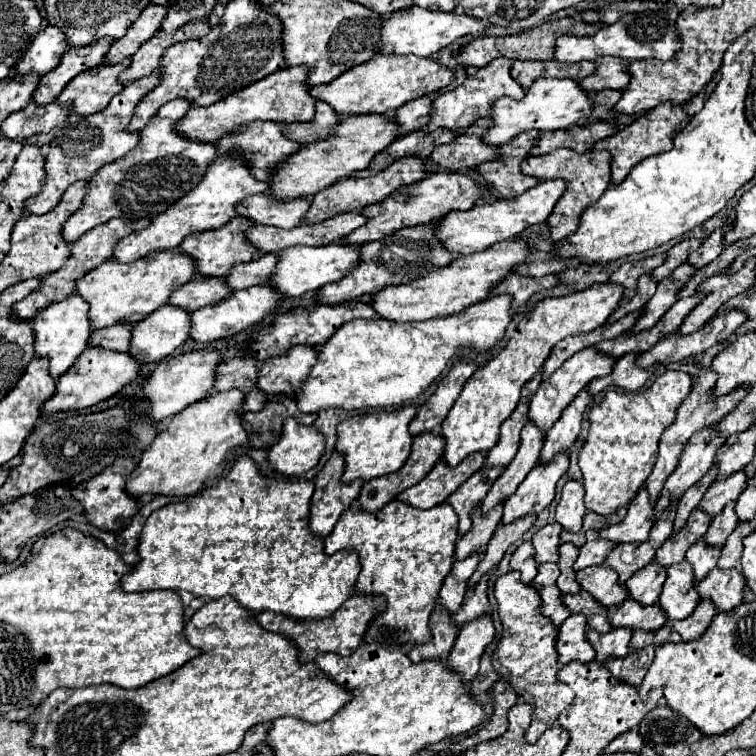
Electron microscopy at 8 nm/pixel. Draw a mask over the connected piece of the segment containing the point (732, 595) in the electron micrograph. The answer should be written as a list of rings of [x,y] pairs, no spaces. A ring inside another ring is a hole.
[[[713,568],[709,576],[697,584],[697,592],[701,600],[711,600],[715,604],[717,614],[729,612],[743,600],[743,574],[739,570],[719,570]]]

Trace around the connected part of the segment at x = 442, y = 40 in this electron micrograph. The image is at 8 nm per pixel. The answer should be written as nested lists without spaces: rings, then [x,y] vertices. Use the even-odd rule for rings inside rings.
[[[411,6],[405,10],[393,12],[383,22],[383,46],[379,46],[379,52],[383,54],[415,54],[415,56],[431,56],[439,52],[441,48],[449,46],[457,38],[465,34],[481,36],[485,32],[485,26],[479,18],[457,14],[457,12],[441,12],[441,10],[427,10],[419,6]]]

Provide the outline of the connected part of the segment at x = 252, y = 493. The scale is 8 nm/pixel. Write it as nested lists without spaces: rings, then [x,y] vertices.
[[[247,456],[237,458],[233,468],[225,476],[215,480],[215,484],[211,484],[205,490],[185,498],[183,502],[171,502],[171,504],[155,510],[147,518],[147,522],[145,522],[145,526],[141,530],[139,546],[137,546],[139,562],[135,566],[131,566],[131,570],[127,574],[123,574],[121,588],[125,592],[145,592],[145,590],[161,590],[161,588],[175,590],[175,592],[185,590],[185,592],[191,592],[197,598],[211,598],[211,600],[231,596],[233,600],[237,600],[249,612],[275,612],[275,614],[291,616],[295,620],[327,618],[345,602],[347,596],[351,596],[351,586],[355,584],[355,578],[359,576],[361,566],[359,566],[359,556],[355,552],[351,552],[351,550],[347,550],[347,552],[343,550],[339,554],[327,556],[325,550],[323,550],[323,540],[319,540],[319,536],[315,536],[315,534],[311,534],[307,530],[309,528],[309,500],[311,500],[311,494],[313,494],[313,484],[269,484],[269,478],[265,478],[265,476],[261,476],[257,472],[257,466],[253,464],[251,458],[247,458]]]

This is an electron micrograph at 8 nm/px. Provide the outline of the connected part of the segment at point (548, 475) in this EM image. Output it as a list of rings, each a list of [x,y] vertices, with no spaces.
[[[563,454],[563,458],[551,462],[551,466],[543,466],[543,470],[539,470],[539,464],[537,464],[527,474],[527,478],[519,484],[517,492],[511,498],[507,498],[501,524],[507,526],[523,516],[541,514],[541,510],[553,502],[557,480],[567,472],[567,468],[569,468],[567,454]]]

